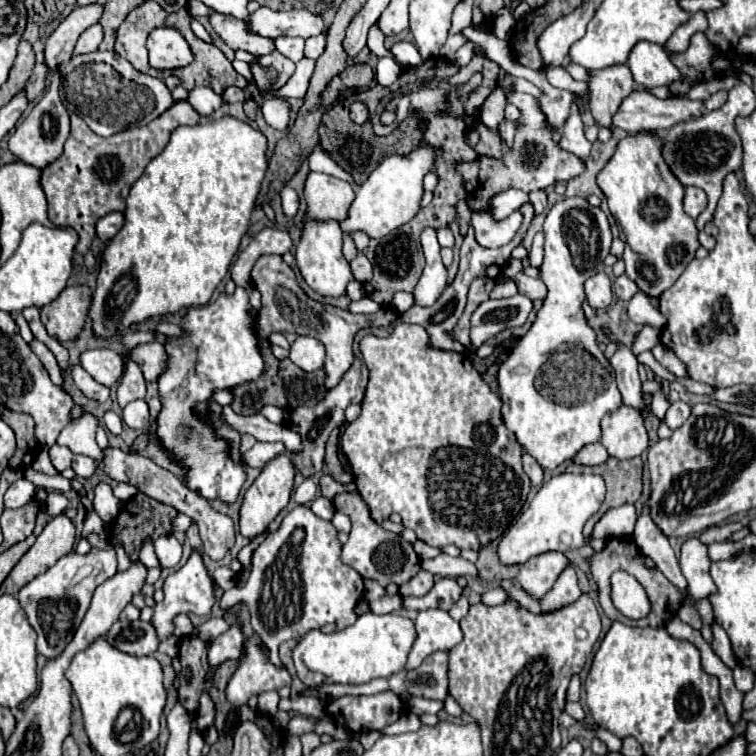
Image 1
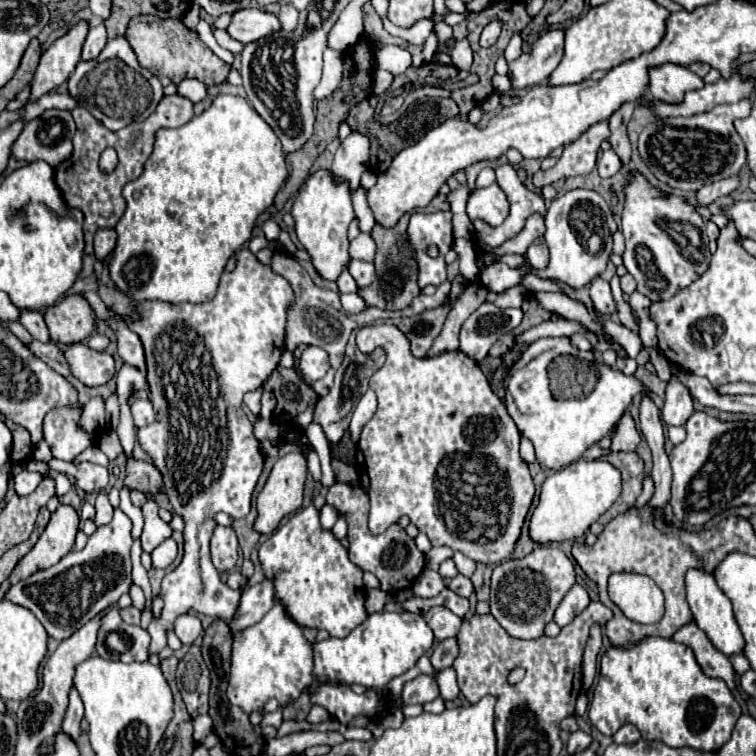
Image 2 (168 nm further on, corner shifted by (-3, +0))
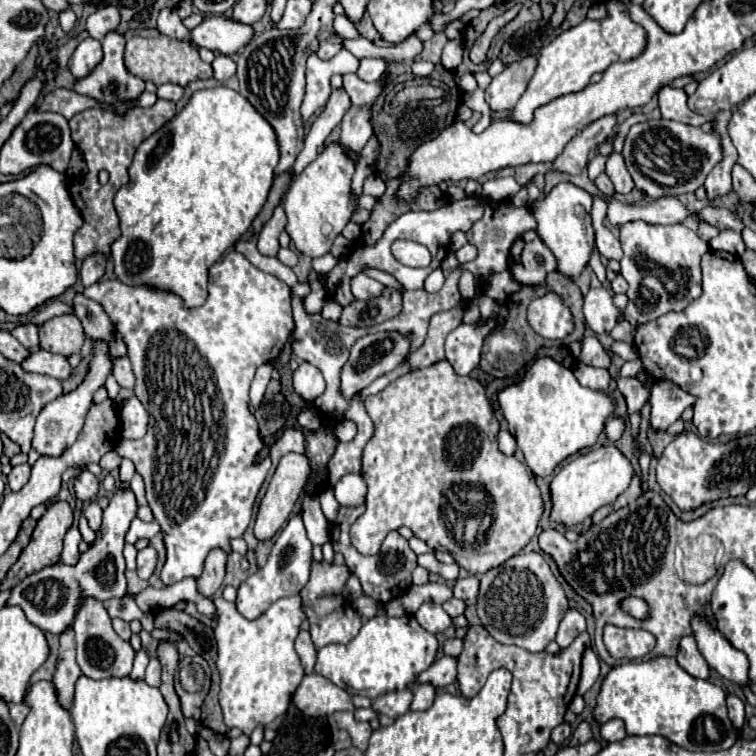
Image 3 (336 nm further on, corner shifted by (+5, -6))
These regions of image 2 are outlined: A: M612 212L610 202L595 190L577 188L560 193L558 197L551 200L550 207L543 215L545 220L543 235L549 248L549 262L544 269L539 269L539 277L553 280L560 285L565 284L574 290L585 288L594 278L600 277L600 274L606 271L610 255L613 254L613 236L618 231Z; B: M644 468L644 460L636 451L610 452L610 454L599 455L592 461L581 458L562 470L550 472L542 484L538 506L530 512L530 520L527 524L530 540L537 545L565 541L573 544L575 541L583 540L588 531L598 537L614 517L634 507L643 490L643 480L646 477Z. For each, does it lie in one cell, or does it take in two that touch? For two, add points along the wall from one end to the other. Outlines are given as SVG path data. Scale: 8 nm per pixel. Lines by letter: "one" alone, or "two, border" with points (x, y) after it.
A: one
B: two, border (597, 459), (610, 462), (619, 471), (620, 493), (607, 510), (589, 526), (589, 530)

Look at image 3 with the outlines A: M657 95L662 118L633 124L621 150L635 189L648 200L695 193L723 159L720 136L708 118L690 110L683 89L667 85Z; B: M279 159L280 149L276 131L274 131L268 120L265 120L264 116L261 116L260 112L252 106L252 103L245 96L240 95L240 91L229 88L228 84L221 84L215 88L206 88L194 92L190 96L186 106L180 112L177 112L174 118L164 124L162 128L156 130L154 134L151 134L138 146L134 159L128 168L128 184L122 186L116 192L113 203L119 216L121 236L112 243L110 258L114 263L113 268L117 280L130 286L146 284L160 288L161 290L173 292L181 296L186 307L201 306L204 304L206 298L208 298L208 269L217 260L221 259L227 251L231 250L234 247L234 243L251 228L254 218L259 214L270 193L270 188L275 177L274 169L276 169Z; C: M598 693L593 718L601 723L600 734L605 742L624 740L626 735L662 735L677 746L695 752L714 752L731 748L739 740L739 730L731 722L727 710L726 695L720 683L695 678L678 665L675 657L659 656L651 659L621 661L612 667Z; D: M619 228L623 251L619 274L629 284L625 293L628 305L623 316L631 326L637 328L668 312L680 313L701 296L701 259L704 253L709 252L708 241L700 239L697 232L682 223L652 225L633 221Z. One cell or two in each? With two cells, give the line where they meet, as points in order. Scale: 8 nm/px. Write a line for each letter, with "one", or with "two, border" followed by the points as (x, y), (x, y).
A: two, border (662, 118), (674, 119), (694, 126), (699, 126), (709, 120)
B: one
C: two, border (601, 724), (610, 718), (618, 717), (623, 722), (627, 734)
D: one

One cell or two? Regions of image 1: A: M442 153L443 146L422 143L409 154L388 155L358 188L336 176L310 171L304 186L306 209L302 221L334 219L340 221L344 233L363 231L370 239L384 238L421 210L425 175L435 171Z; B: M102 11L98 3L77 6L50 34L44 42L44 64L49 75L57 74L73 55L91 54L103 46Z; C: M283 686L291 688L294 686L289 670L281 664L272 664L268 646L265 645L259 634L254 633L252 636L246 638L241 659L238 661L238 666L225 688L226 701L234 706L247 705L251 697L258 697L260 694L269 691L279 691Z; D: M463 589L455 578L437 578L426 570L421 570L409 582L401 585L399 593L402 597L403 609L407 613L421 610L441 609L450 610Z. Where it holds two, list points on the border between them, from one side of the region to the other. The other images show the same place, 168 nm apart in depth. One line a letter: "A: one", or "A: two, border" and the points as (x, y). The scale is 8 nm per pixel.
A: two, border (356, 188), (347, 216), (340, 221)
B: two, border (99, 23), (90, 25), (77, 38), (73, 48), (74, 54)
C: one
D: two, border (437, 578), (430, 590), (423, 595), (401, 596)

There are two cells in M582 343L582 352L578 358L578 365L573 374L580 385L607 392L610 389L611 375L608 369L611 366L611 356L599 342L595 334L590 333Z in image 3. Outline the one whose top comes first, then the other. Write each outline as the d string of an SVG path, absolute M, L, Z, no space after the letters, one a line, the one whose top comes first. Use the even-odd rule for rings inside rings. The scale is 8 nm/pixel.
M590 333L581 343L582 352L578 358L578 363L585 364L585 366L593 366L594 368L610 368L611 356L606 352L595 334Z
M578 363L577 367L573 369L573 374L580 385L586 388L599 390L600 392L607 392L610 389L611 375L608 369L594 368L593 366Z

